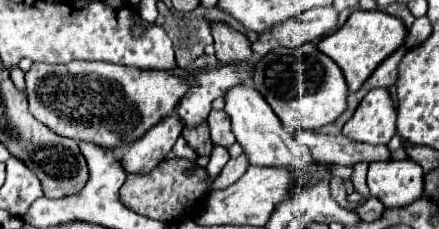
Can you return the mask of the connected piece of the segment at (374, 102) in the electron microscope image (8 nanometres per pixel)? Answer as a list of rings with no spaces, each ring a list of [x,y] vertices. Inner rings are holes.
[[[386,88],[370,90],[358,104],[342,134],[354,142],[388,144],[396,134],[396,110]]]

